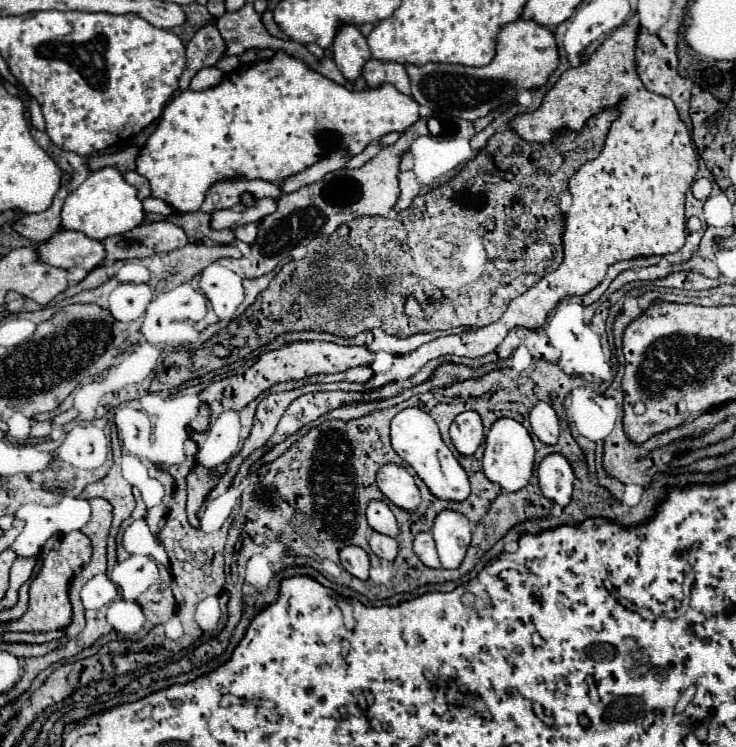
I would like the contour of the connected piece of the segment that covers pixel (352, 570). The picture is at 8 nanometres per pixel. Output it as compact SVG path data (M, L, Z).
M346 547L346 549L342 549L340 551L340 563L342 563L342 567L350 575L354 575L354 577L358 577L362 581L368 579L370 561L368 561L368 555L366 555L364 549L358 549L358 547Z

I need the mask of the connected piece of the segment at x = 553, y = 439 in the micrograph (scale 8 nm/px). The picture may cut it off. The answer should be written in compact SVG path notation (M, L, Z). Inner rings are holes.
M540 401L532 413L530 413L530 427L534 431L534 435L546 443L546 445L556 445L558 443L558 435L560 435L560 423L558 417L554 413L554 409Z

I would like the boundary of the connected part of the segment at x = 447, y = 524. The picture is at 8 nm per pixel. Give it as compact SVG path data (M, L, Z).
M440 511L432 527L432 537L442 567L458 569L470 547L472 523L458 511Z

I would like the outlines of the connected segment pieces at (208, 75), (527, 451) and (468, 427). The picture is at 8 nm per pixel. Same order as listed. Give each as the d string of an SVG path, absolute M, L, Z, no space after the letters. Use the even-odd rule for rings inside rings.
M206 67L202 71L198 71L190 83L190 89L192 91L204 91L204 89L212 89L216 87L220 81L222 81L224 73L216 67Z
M508 417L498 419L486 435L486 449L484 449L482 463L484 463L484 475L492 483L500 485L502 491L514 493L514 491L524 489L534 469L534 445L532 445L532 437L526 431L526 427Z
M464 411L460 413L450 427L450 437L460 455L474 455L480 443L484 441L484 431L482 431L482 419L474 411Z

